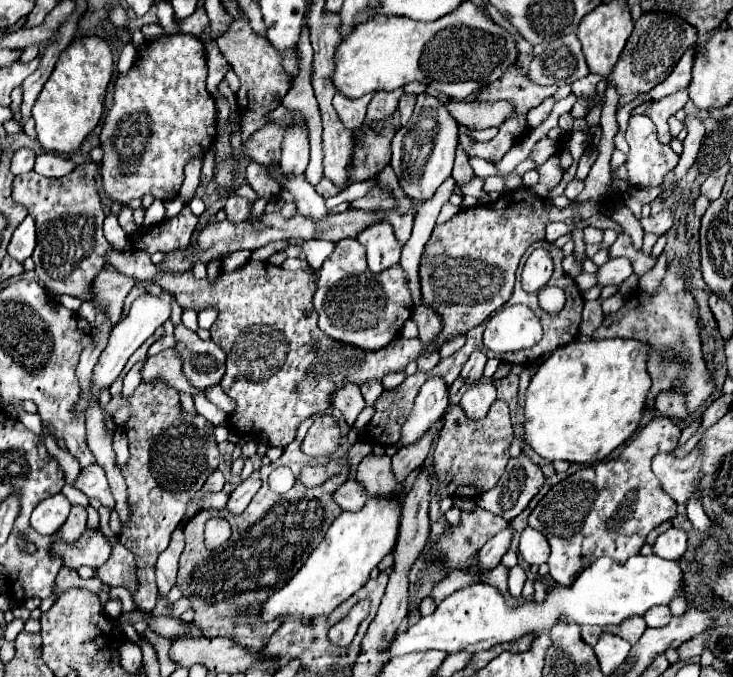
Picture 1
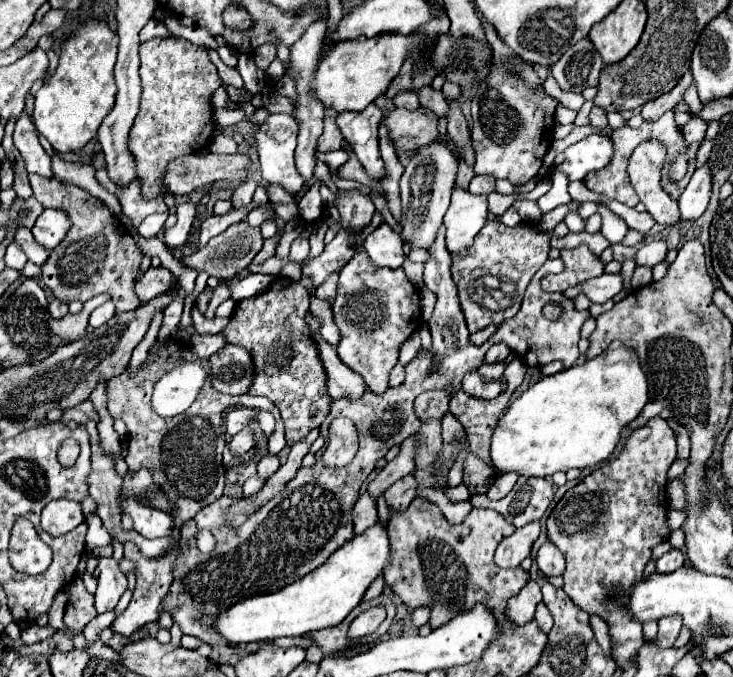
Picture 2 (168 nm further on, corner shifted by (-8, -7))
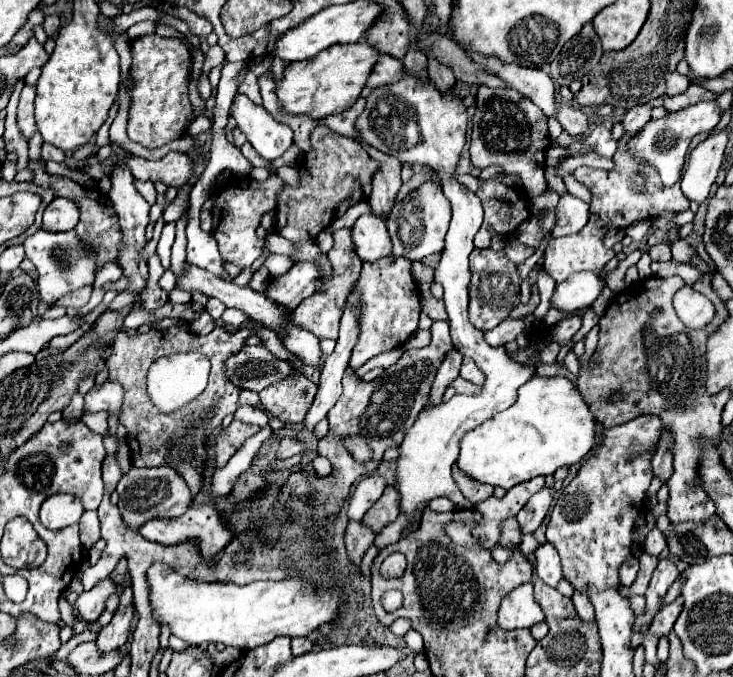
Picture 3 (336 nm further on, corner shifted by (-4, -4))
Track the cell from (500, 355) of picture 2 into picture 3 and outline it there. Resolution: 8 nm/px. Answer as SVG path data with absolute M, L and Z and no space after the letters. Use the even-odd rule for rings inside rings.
M506 317L500 325L496 325L496 329L490 329L484 333L488 345L492 347L498 347L498 345L506 345L510 341L516 339L518 333L524 331L524 323L522 319L512 319L512 317Z

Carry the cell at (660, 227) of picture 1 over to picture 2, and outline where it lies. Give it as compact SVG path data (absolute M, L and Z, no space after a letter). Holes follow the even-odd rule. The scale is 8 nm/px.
M702 166L692 174L686 190L678 198L680 222L700 218L708 206L708 200L710 200L710 168Z

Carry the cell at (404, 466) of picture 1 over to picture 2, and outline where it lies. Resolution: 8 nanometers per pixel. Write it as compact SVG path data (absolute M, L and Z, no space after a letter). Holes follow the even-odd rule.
M414 474L400 478L392 488L388 488L388 492L384 492L386 504L390 508L394 508L394 510L408 508L408 504L416 496L416 488L418 488L418 482L416 482L416 476Z

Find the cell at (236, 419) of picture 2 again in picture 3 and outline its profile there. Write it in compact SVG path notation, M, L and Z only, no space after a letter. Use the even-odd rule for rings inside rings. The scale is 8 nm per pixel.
M250 405L240 407L240 409L234 413L234 419L246 421L246 423L254 423L254 425L258 425L258 427L264 427L264 425L268 423L266 411L258 409L258 407L250 407Z

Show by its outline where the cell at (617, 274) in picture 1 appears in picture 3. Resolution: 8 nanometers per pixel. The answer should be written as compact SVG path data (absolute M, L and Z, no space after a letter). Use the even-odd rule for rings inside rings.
M574 273L558 283L550 299L550 307L558 311L576 311L590 307L602 291L602 281L594 273Z

